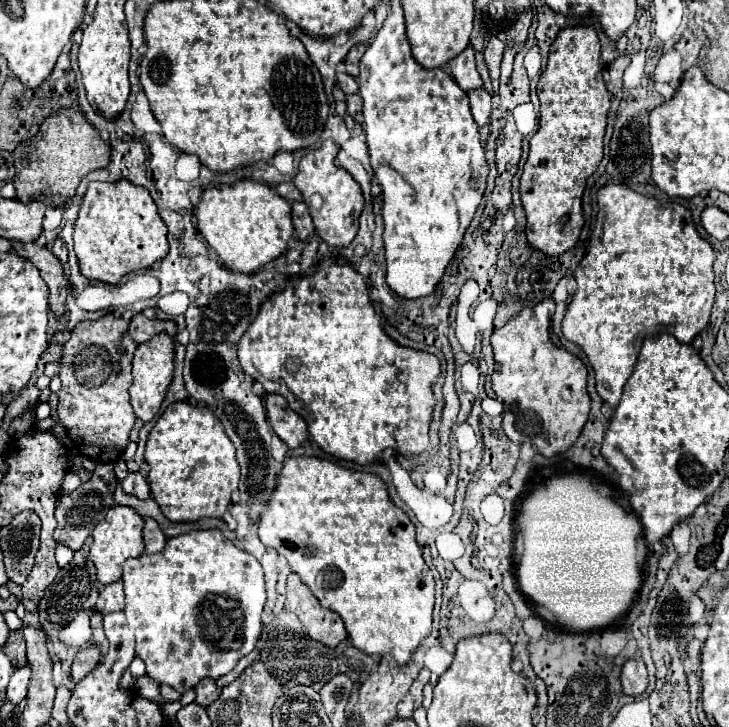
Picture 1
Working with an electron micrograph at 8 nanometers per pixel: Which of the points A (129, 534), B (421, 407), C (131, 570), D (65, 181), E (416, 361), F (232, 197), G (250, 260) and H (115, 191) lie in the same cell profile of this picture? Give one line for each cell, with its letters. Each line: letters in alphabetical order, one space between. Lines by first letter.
A
B E
C
D
F G
H

